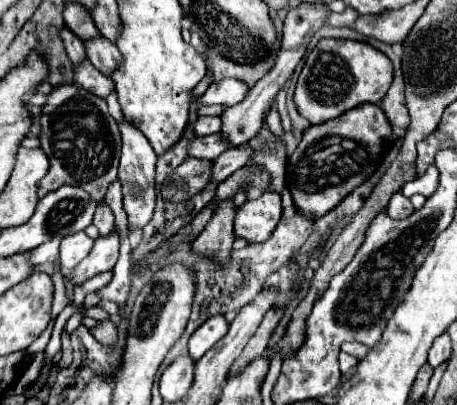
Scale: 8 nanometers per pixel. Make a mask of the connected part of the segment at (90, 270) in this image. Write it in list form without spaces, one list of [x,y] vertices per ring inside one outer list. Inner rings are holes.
[[[114,227],[114,231],[106,237],[98,237],[94,241],[94,247],[88,255],[88,259],[84,259],[80,263],[80,267],[76,267],[74,271],[74,281],[76,285],[84,283],[86,279],[102,273],[102,271],[108,271],[116,265],[118,261],[118,249],[120,249],[120,235],[118,235],[118,229]]]

